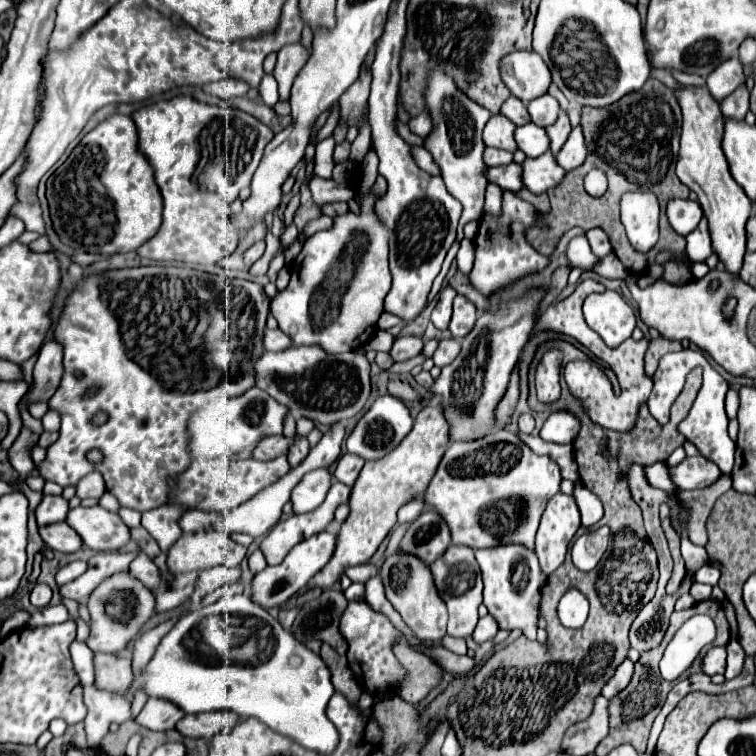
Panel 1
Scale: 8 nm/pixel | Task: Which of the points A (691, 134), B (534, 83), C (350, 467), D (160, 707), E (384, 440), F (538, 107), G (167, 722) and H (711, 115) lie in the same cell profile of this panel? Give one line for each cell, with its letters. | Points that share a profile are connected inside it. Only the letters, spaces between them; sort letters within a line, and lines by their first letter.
A H
B
C
D G
E
F

